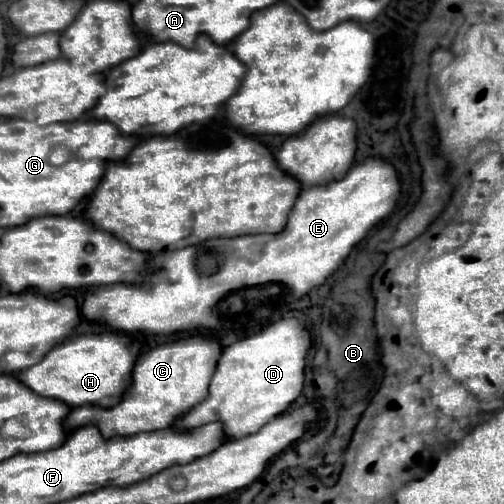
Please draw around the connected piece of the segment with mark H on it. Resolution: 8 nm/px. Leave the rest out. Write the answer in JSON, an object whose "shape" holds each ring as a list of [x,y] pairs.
{"shape":[[[119,332],[81,334],[69,337],[65,342],[57,344],[57,348],[51,348],[41,362],[33,364],[27,370],[21,370],[17,378],[23,384],[29,384],[29,388],[33,388],[33,392],[39,396],[61,400],[69,406],[113,406],[121,400],[129,384],[137,354],[139,342],[133,336]]]}

